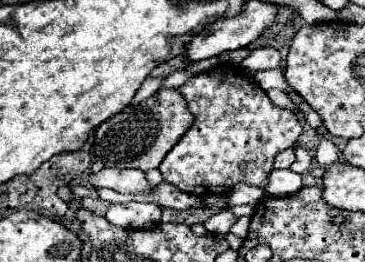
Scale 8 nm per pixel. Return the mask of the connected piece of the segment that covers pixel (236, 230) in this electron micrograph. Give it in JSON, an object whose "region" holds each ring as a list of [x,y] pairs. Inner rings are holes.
{"region":[[[242,216],[237,219],[237,221],[230,228],[231,233],[234,235],[246,239],[248,235],[248,228],[250,224],[250,217]]]}

